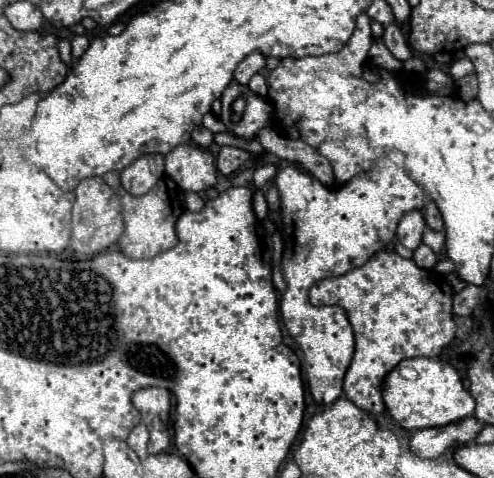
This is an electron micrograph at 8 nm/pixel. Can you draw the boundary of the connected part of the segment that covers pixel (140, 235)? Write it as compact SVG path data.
M110 171L102 177L120 197L122 201L122 219L124 219L124 233L120 237L120 249L130 257L130 259L152 259L158 253L164 253L172 249L178 243L176 237L176 219L186 211L184 205L184 191L168 177L164 175L156 187L152 187L150 193L142 197L132 197L126 193L120 185L120 173Z

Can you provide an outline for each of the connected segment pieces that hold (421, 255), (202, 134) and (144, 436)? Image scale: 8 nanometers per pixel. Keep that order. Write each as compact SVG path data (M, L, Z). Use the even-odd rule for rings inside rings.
M420 245L416 251L414 251L414 263L418 265L418 267L424 267L424 269L432 269L434 265L436 265L436 253L430 249L430 247L426 247L426 245Z
M196 127L196 131L192 131L192 141L200 147L210 147L214 141L214 135L206 127Z
M142 423L136 425L136 427L130 431L130 435L128 435L128 445L136 451L136 455L138 455L140 459L148 457L148 451L146 451L146 445L148 445L148 429L146 429Z

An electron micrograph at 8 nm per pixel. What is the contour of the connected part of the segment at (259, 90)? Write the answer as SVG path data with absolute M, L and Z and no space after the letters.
M256 73L256 75L250 79L248 87L250 87L256 95L260 95L260 97L266 97L266 95L268 95L268 85L266 85L266 79L264 79L264 75L260 75L260 73Z

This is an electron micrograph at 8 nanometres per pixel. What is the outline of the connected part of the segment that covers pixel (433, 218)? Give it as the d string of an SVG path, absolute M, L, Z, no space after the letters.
M430 201L426 207L424 207L424 219L426 219L426 225L434 231L442 231L444 229L444 223L442 223L442 215L438 211L438 207Z

